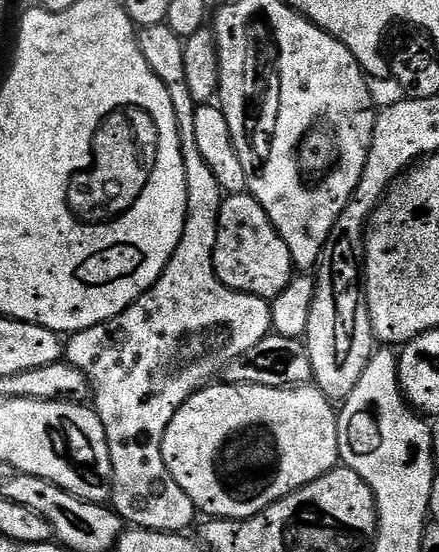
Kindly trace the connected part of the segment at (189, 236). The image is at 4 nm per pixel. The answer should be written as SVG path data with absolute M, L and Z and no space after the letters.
M167 23L139 28L138 38L142 57L154 69L154 73L166 85L174 101L176 124L180 130L180 148L186 165L186 189L188 190L188 212L178 241L178 249L170 257L166 269L156 284L144 295L139 295L122 313L105 323L94 325L85 331L77 331L67 340L66 361L78 369L90 384L90 403L106 429L106 441L110 445L112 458L112 497L110 506L125 524L145 531L187 532L188 526L198 518L194 501L170 477L166 461L162 457L162 441L174 413L197 391L203 391L223 372L234 357L242 357L246 349L258 345L272 331L272 304L256 295L244 295L230 289L216 275L212 250L218 237L218 217L222 192L210 165L198 153L198 141L194 141L194 113L197 104L192 102L190 89L186 85L184 72L184 39L174 33Z

